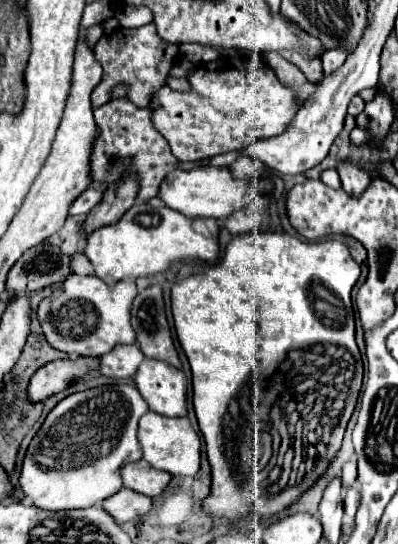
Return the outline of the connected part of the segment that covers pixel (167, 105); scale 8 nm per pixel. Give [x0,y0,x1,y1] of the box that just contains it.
[149,57,297,161]

